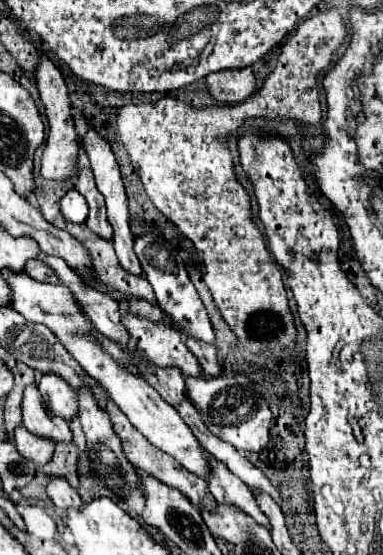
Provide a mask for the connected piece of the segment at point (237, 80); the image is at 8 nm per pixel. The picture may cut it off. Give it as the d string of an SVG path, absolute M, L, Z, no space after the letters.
M250 67L224 69L206 77L208 95L224 105L236 105L256 91L256 77Z

